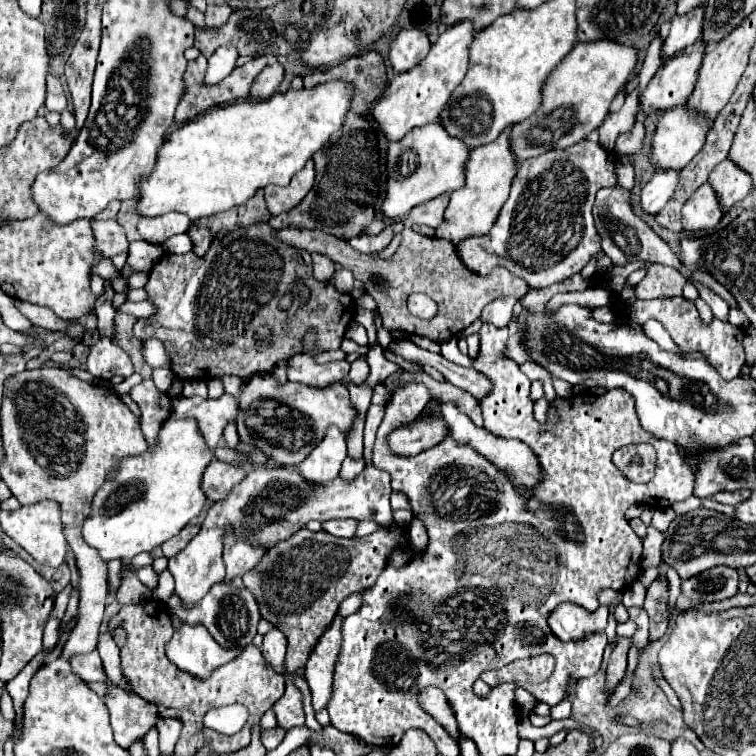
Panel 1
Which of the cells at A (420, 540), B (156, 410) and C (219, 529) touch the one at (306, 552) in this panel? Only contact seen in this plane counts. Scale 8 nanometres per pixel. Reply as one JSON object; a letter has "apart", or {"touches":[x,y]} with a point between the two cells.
{"A":{"touches":[408,535]},"B":"apart","C":{"touches":[283,539]}}

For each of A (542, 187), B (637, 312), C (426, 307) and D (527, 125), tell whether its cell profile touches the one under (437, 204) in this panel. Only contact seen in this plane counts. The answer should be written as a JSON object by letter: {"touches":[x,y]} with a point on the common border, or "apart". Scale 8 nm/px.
{"A":"apart","B":"apart","C":"apart","D":"apart"}

